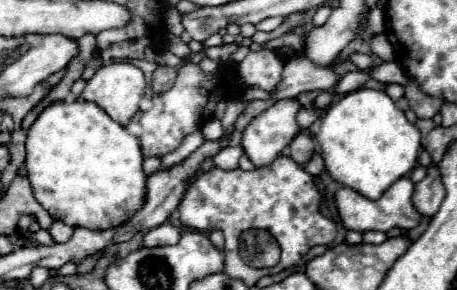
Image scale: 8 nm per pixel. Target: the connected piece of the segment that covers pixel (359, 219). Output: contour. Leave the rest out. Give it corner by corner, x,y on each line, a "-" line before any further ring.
405,176
399,178
389,190
383,192
383,196
379,200
369,200
361,194
357,194
351,188
341,186
335,194
335,204
341,216
341,222
347,230
357,230
357,232
367,232
367,230
379,230
379,232
387,232
391,228
401,228
401,230
411,230
421,222
421,216
417,214
417,210
411,204
411,194
413,194
413,182

